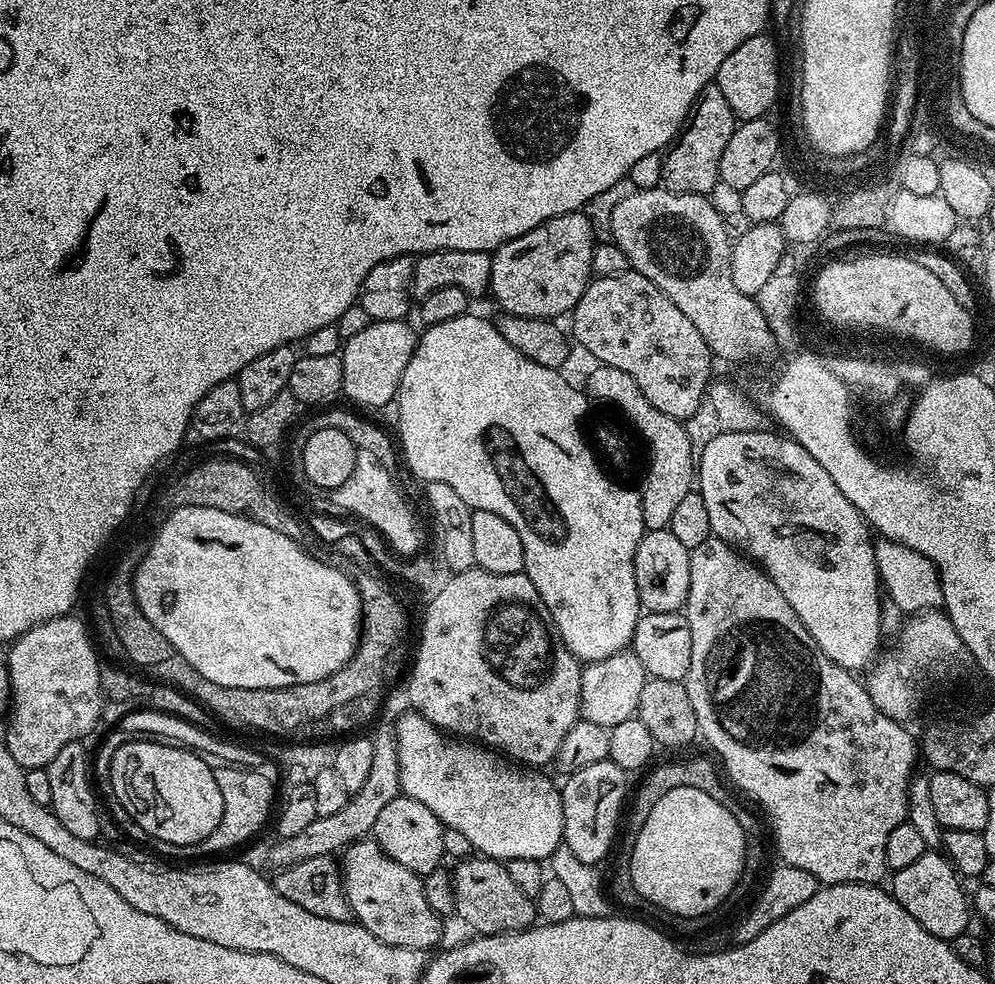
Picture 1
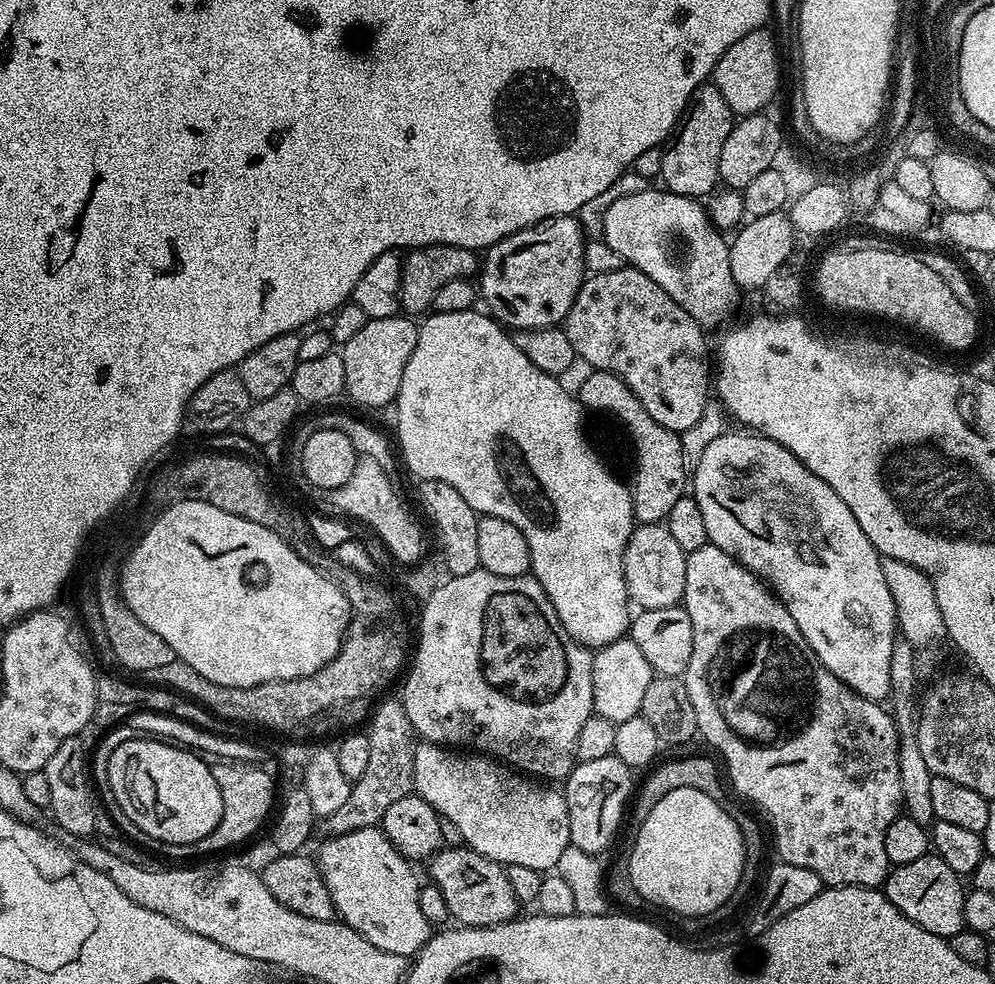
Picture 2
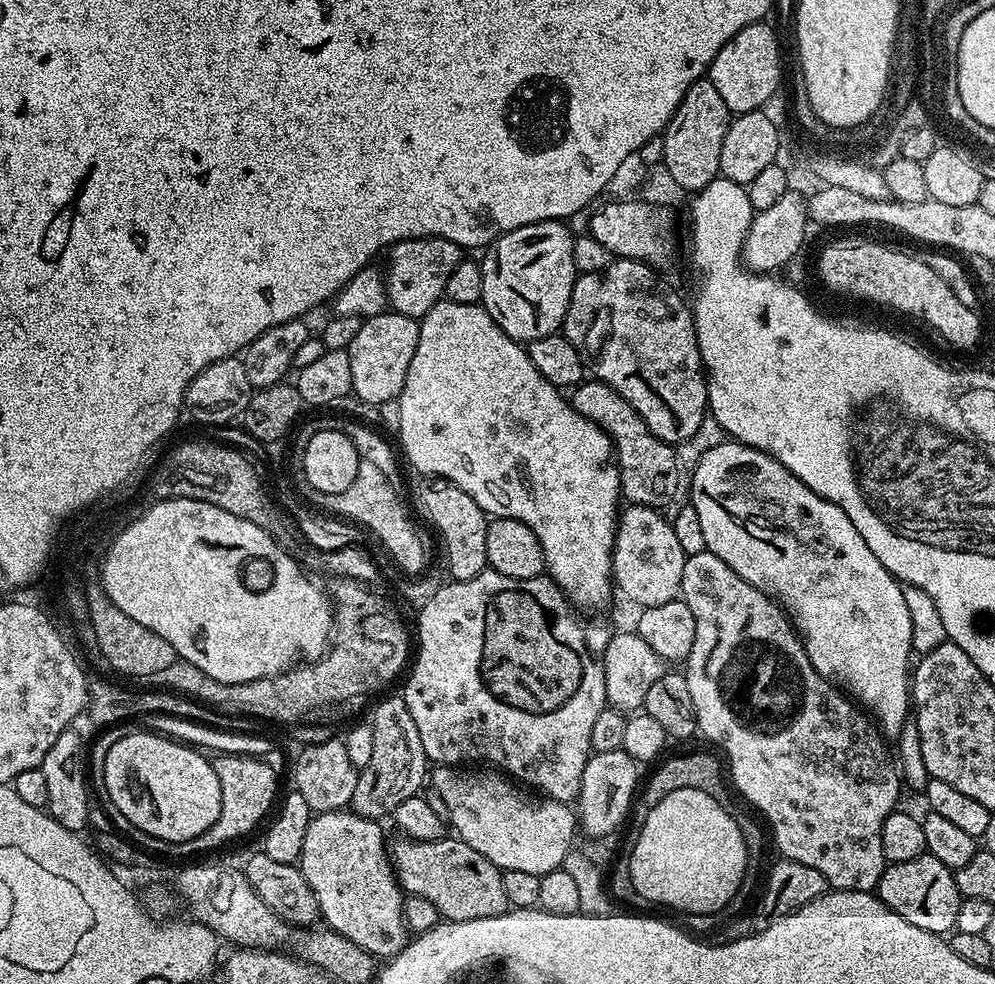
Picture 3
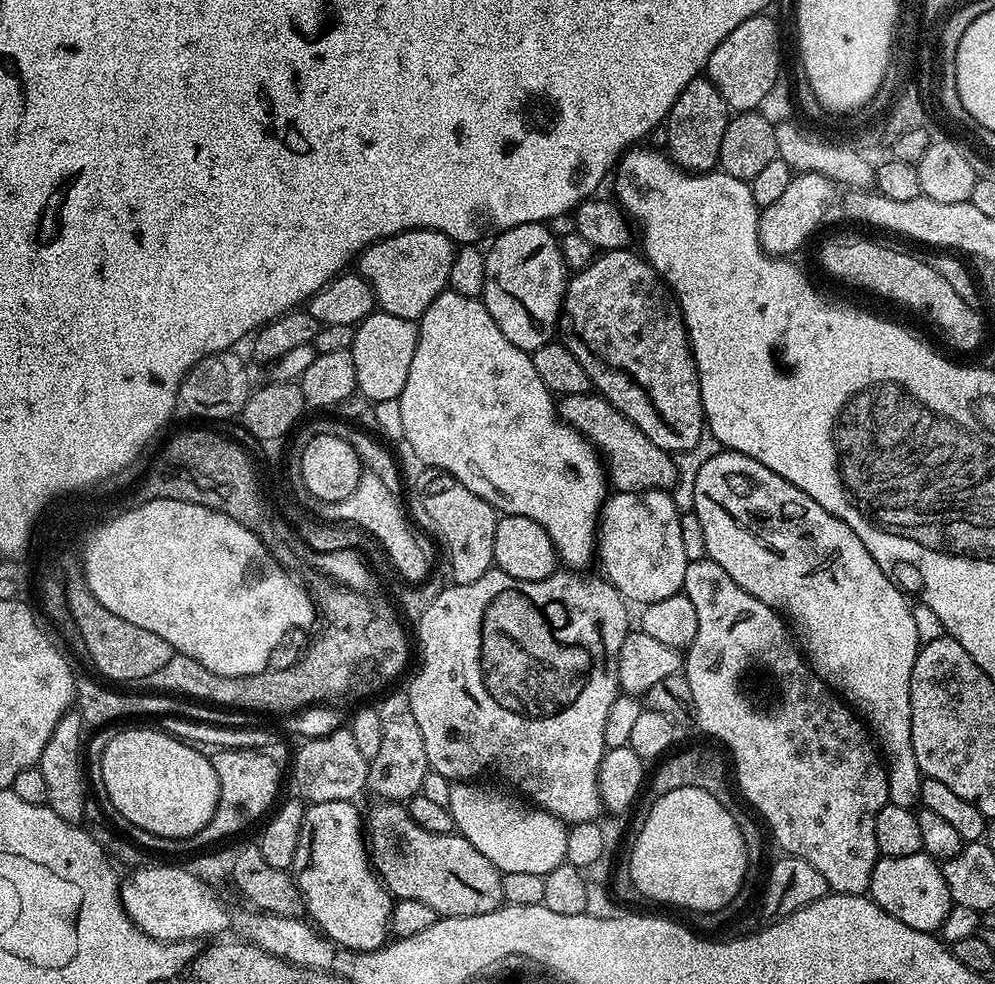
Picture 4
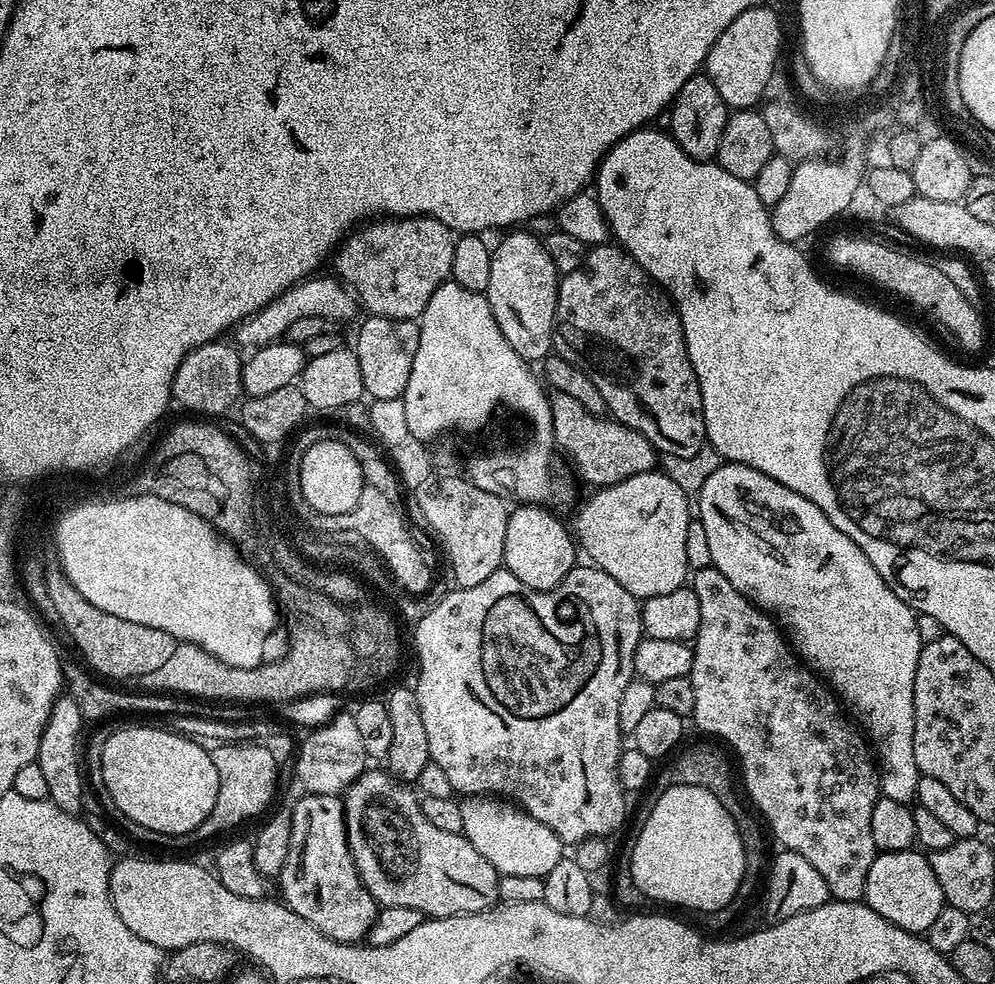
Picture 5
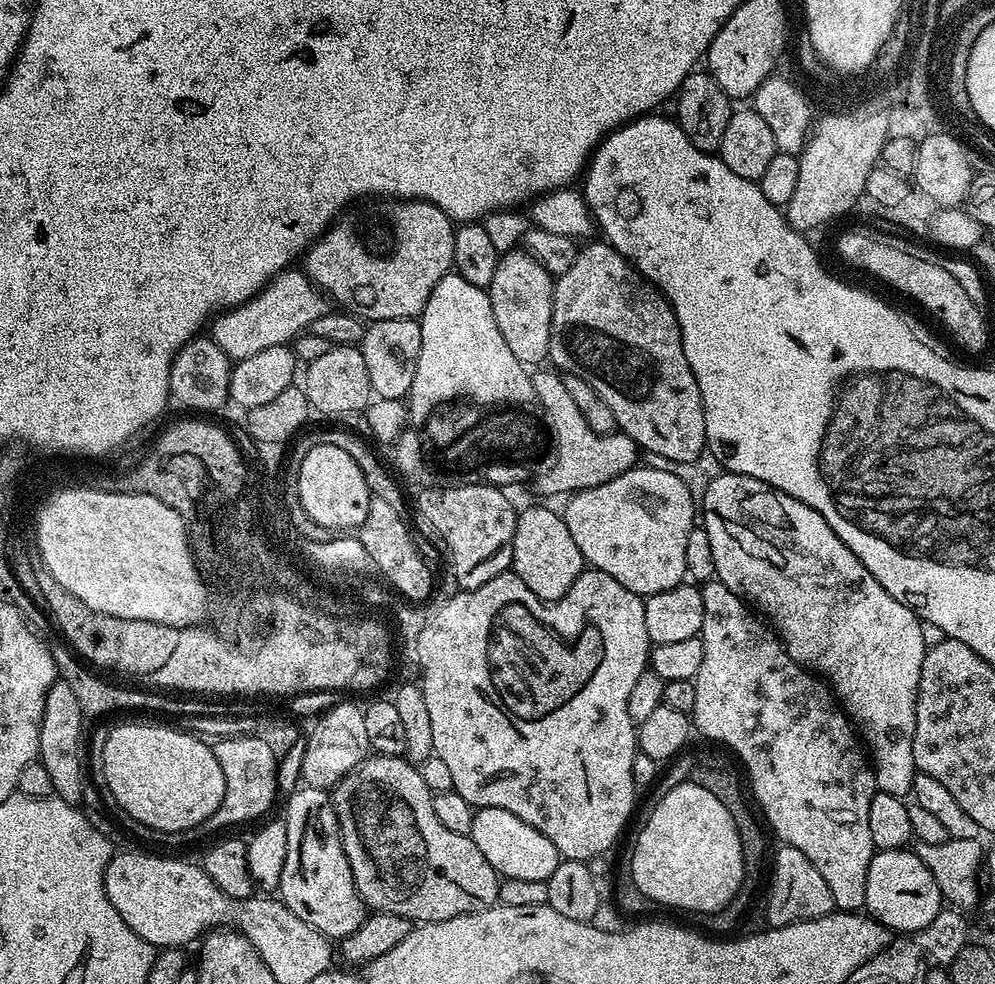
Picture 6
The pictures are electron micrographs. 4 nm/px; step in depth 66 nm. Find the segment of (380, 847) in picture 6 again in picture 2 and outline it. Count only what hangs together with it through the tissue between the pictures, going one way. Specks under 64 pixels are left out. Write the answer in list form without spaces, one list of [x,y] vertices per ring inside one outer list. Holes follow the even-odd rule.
[[[467,846],[441,847],[440,851],[431,857],[431,864],[431,883],[442,890],[442,898],[446,898],[449,917],[453,921],[457,920],[457,925],[465,928],[486,928],[517,919],[522,905],[514,894],[514,889],[510,887],[505,865],[486,858]]]

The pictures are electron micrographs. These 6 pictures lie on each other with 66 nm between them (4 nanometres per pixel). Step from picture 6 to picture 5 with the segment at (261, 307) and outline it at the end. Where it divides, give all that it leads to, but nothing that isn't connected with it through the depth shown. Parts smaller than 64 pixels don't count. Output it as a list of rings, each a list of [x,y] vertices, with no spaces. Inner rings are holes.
[[[313,275],[309,279],[300,281],[299,284],[290,286],[277,300],[270,302],[253,316],[247,316],[240,321],[234,332],[237,340],[235,343],[237,345],[245,344],[248,350],[260,349],[266,344],[279,341],[298,318],[324,318],[333,326],[339,326],[339,324],[346,323],[347,320],[354,319],[356,308],[358,312],[358,301],[352,289],[335,275],[320,275]]]

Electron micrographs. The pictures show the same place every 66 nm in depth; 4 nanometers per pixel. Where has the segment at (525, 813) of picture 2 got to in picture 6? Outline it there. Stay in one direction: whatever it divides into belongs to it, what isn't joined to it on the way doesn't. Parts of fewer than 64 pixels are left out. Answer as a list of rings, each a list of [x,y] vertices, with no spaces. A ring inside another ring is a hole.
[[[501,808],[475,809],[470,835],[474,846],[482,850],[482,858],[486,858],[486,862],[490,862],[501,877],[510,880],[522,878],[526,882],[547,882],[562,859],[560,852],[544,834]]]

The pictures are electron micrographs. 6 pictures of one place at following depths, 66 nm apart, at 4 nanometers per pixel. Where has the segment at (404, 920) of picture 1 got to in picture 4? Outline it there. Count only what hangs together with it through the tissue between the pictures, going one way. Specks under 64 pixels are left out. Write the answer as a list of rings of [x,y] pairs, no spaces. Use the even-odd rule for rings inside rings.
[[[339,800],[309,803],[305,807],[302,834],[298,838],[296,851],[296,864],[301,868],[300,873],[295,873],[294,879],[304,899],[305,913],[309,917],[312,915],[311,923],[333,944],[352,952],[377,951],[390,940],[388,923],[394,897],[384,887],[372,867],[366,843],[366,824],[362,819],[362,812],[359,812],[356,806],[351,800]]]

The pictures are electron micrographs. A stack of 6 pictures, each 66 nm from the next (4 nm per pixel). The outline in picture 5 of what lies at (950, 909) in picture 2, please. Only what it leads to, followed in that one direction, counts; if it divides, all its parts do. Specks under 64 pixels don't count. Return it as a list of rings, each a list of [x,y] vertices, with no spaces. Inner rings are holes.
[[[920,850],[879,853],[870,866],[870,874],[866,874],[863,903],[869,904],[875,912],[882,914],[882,918],[894,922],[894,926],[917,934],[927,933],[939,912],[945,908],[942,886],[938,886],[938,878],[934,878],[934,870],[930,866],[928,856]]]

